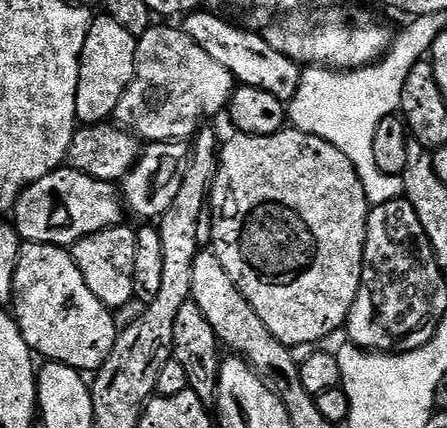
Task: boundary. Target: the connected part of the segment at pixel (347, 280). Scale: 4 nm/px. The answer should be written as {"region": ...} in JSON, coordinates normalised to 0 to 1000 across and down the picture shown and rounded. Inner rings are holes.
{"region":[[[640,299],[615,308],[606,318],[562,318],[537,308],[519,315],[523,322],[501,325],[490,350],[490,376],[485,381],[483,418],[470,444],[468,479],[474,491],[474,561],[472,584],[508,629],[508,640],[517,645],[528,671],[544,682],[546,696],[579,748],[606,776],[606,785],[622,790],[635,808],[653,811],[669,804],[696,804],[714,799],[727,785],[736,785],[749,769],[767,762],[767,715],[763,724],[763,687],[772,701],[787,699],[803,657],[803,645],[812,636],[812,607],[817,605],[817,544],[821,542],[821,514],[830,488],[817,442],[808,428],[805,411],[794,402],[785,374],[749,346],[732,327],[723,327],[702,313],[689,313],[662,299]]]}

